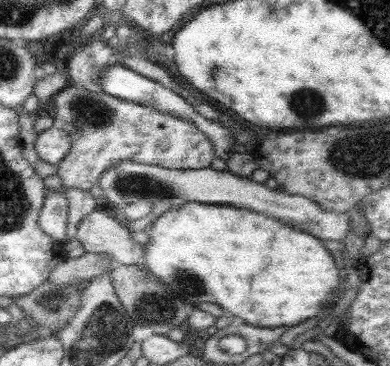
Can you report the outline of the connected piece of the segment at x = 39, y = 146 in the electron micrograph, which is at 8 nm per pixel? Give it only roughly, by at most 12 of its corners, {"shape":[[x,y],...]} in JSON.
{"shape":[[66,130],[37,134],[34,152],[55,165],[70,149]]}

